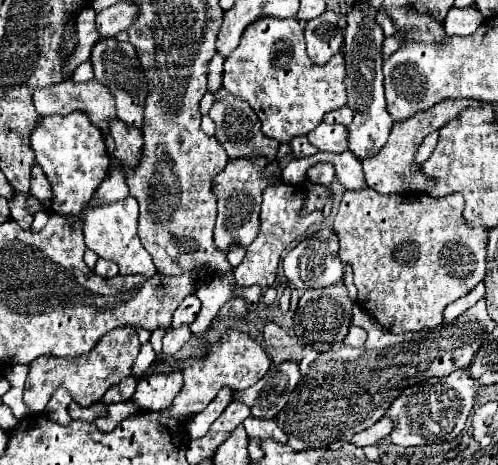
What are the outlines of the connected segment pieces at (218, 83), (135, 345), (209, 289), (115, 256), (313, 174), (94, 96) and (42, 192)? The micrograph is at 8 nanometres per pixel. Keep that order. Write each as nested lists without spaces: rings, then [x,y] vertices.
[[[216,53],[210,61],[210,71],[208,71],[208,91],[216,93],[222,87],[222,63],[224,57],[220,53]]]
[[[120,327],[110,333],[106,333],[96,347],[80,357],[52,357],[42,355],[30,363],[26,389],[24,389],[24,403],[32,413],[42,413],[56,389],[66,389],[72,393],[72,399],[82,405],[90,407],[92,403],[100,401],[106,389],[120,383],[124,377],[130,375],[130,365],[134,363],[136,355],[140,351],[140,343],[136,337],[136,329],[132,327]]]
[[[232,271],[216,275],[214,279],[208,279],[206,283],[200,283],[196,289],[196,297],[202,301],[202,309],[196,315],[196,321],[190,325],[192,333],[200,335],[210,321],[216,317],[216,313],[222,309],[222,305],[230,299],[244,297],[248,309],[256,309],[259,304],[259,286],[238,287],[234,283]]]
[[[132,196],[88,211],[84,217],[84,241],[86,247],[92,249],[98,257],[114,261],[122,275],[140,273],[150,277],[156,273],[156,267],[138,237],[138,201]]]
[[[316,163],[314,167],[308,169],[308,179],[314,183],[328,185],[334,181],[334,177],[336,177],[336,169],[332,163]]]
[[[96,79],[86,83],[62,81],[54,87],[36,89],[32,95],[38,115],[68,115],[76,109],[88,113],[90,121],[108,133],[108,121],[114,119],[114,99]]]
[[[34,165],[34,167],[32,167],[32,187],[30,187],[30,193],[32,193],[34,197],[38,197],[40,201],[44,201],[44,203],[52,199],[50,181],[46,179],[44,171],[42,171],[38,165]]]

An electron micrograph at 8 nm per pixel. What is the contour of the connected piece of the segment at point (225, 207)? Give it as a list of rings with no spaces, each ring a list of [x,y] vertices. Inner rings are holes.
[[[266,159],[254,161],[228,161],[224,171],[214,179],[214,193],[218,197],[218,219],[214,225],[214,245],[218,251],[228,253],[232,243],[240,247],[248,247],[258,233],[258,215],[262,203],[262,191],[266,187],[266,179],[260,179],[260,171],[266,167]]]

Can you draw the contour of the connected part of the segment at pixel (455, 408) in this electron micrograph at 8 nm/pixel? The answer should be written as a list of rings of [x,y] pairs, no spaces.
[[[458,369],[450,373],[446,379],[436,377],[436,389],[424,389],[420,393],[400,393],[396,401],[388,407],[386,417],[392,421],[390,441],[402,447],[410,445],[426,445],[426,443],[442,443],[458,437],[464,431],[464,423],[474,405],[474,397],[478,395],[478,383],[468,375],[466,369]]]

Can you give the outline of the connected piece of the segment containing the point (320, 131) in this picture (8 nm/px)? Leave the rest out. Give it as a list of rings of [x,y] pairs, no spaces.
[[[320,123],[314,131],[310,131],[308,141],[320,151],[344,153],[348,151],[348,127],[346,125],[326,125]]]

